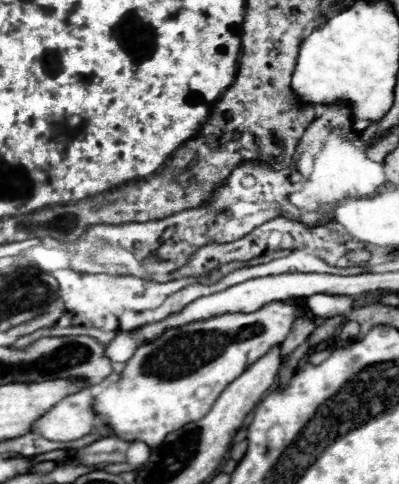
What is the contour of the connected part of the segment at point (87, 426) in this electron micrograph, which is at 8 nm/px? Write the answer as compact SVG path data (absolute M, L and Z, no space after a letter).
M84 388L78 394L60 400L46 416L42 416L34 430L48 440L72 442L94 430L94 420L100 420L92 412L92 390Z

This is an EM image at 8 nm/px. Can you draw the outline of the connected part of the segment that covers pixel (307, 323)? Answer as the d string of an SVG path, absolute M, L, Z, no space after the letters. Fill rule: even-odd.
M308 312L308 318L306 320L296 320L294 322L294 328L292 332L288 334L288 338L282 342L280 346L280 354L282 354L282 360L286 360L314 330L314 322L312 322L312 312Z

